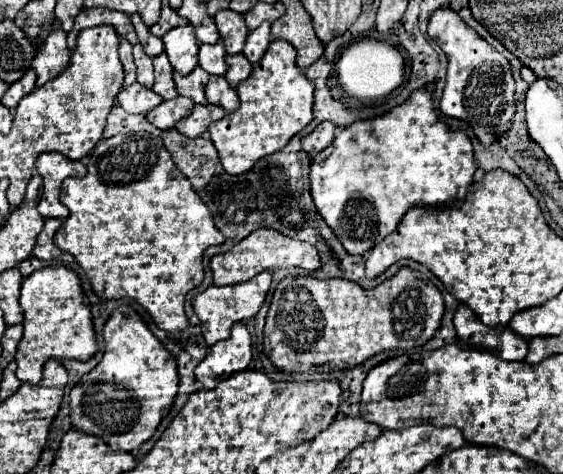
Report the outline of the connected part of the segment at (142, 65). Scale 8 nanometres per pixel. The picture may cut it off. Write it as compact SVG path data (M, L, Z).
M135 44L133 58L135 58L135 66L137 66L137 82L143 84L145 88L151 88L153 86L153 60L151 60L151 56L145 54L141 44Z

